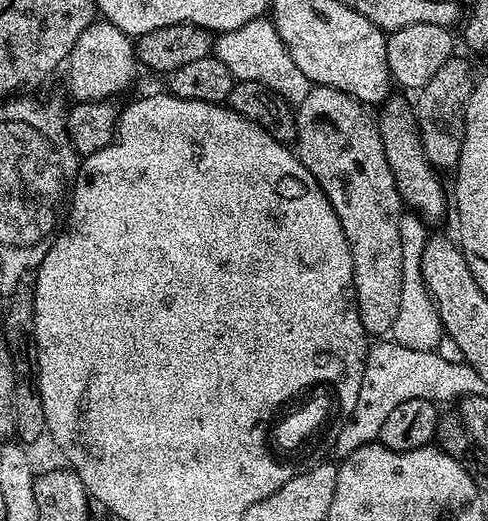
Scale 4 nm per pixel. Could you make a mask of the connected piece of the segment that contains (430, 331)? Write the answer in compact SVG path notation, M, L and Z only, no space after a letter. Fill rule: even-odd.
M413 211L402 212L399 219L399 243L403 247L403 291L399 295L399 315L395 315L395 323L391 330L394 342L415 351L427 352L436 350L443 341L441 316L429 288L425 285L425 276L421 270L421 260L425 250L425 242L429 240L430 230L425 230L426 222Z

